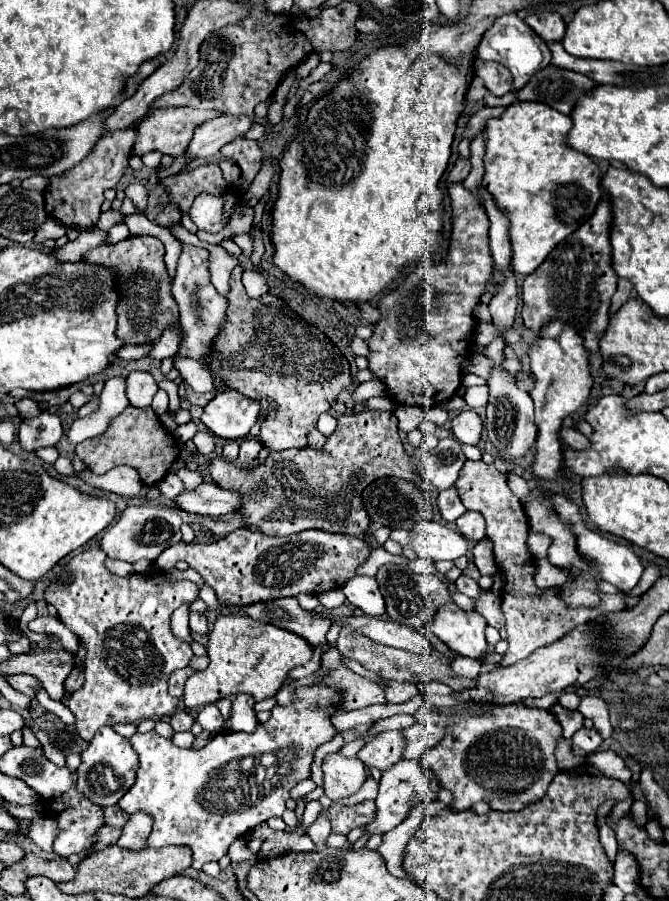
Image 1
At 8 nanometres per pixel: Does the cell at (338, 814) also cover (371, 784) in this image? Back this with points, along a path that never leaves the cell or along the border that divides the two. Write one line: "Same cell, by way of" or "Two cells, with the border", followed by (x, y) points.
Two cells, with the border (340, 803), (344, 806), (355, 806), (355, 804), (361, 804), (361, 802), (365, 802), (365, 800), (375, 801)

